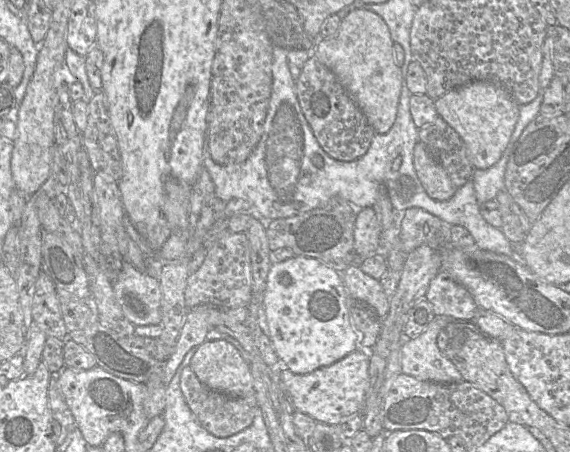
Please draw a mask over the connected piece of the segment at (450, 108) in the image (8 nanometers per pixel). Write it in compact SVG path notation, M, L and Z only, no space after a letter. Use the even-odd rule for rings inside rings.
M473 81L456 87L435 100L437 113L463 140L475 169L486 169L499 161L519 117L520 105L495 81Z

